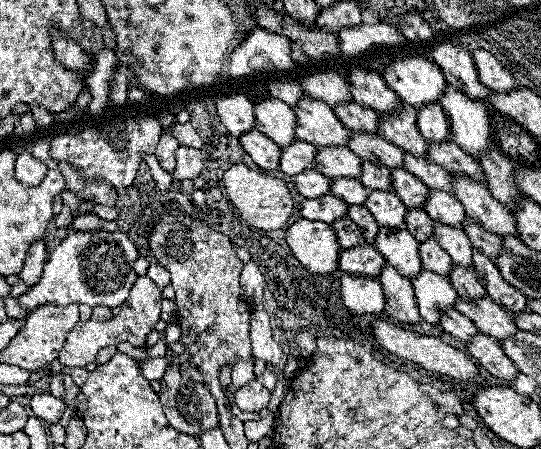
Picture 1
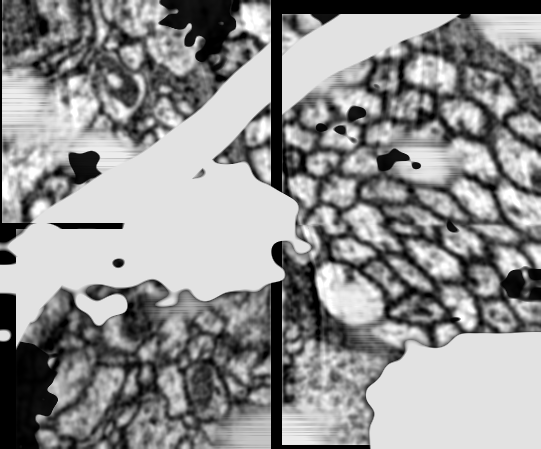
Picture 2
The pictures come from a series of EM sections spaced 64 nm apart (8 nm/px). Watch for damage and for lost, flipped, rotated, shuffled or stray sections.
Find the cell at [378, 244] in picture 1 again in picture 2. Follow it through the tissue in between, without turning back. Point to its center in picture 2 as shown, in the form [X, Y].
[454, 297]

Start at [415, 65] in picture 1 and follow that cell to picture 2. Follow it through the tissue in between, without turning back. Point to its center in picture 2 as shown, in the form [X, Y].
[463, 154]

